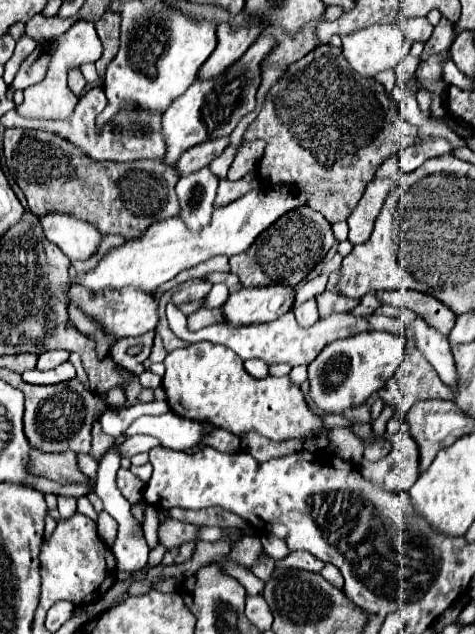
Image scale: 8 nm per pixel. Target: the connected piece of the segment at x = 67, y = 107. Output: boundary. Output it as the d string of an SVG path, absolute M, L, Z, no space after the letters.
M75 21L63 35L55 37L55 49L47 67L47 75L37 85L25 89L25 101L17 105L17 113L33 119L68 119L74 111L79 98L67 87L67 73L73 67L81 67L83 63L95 63L101 57L101 41L95 33L95 25L91 21Z

